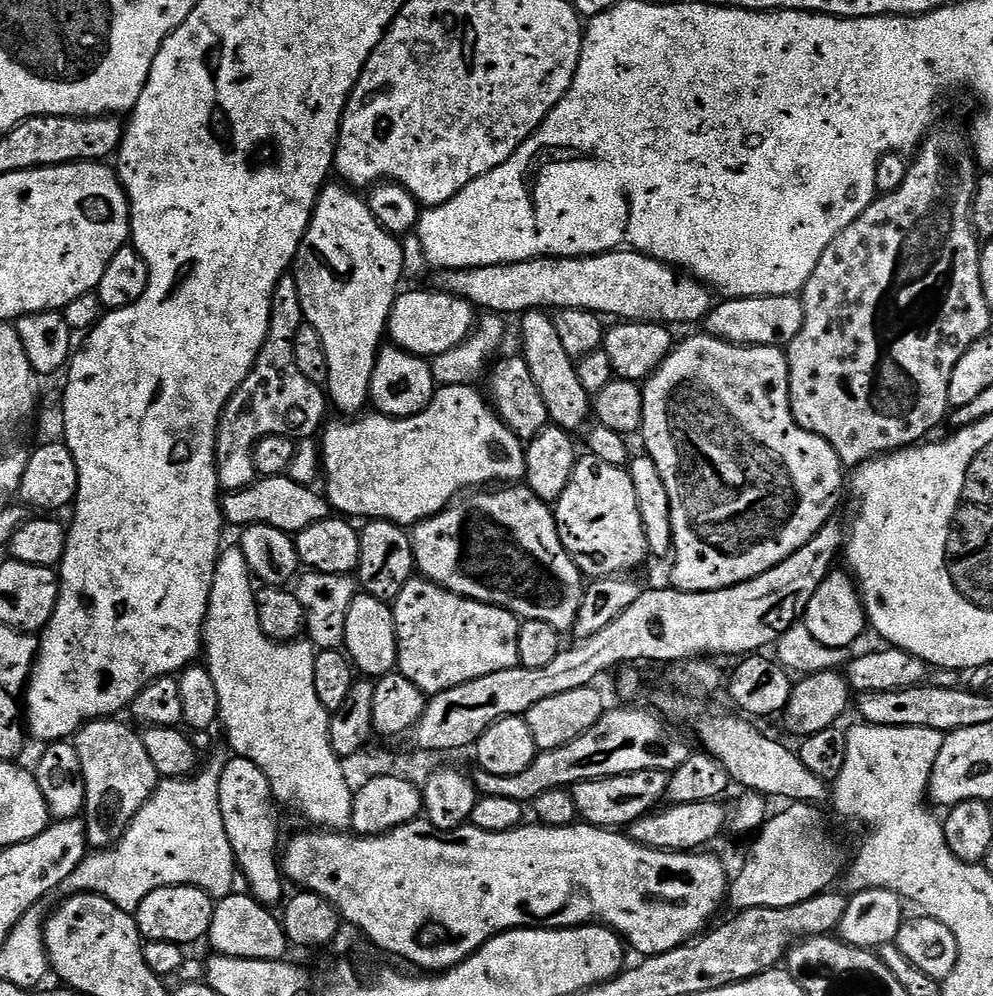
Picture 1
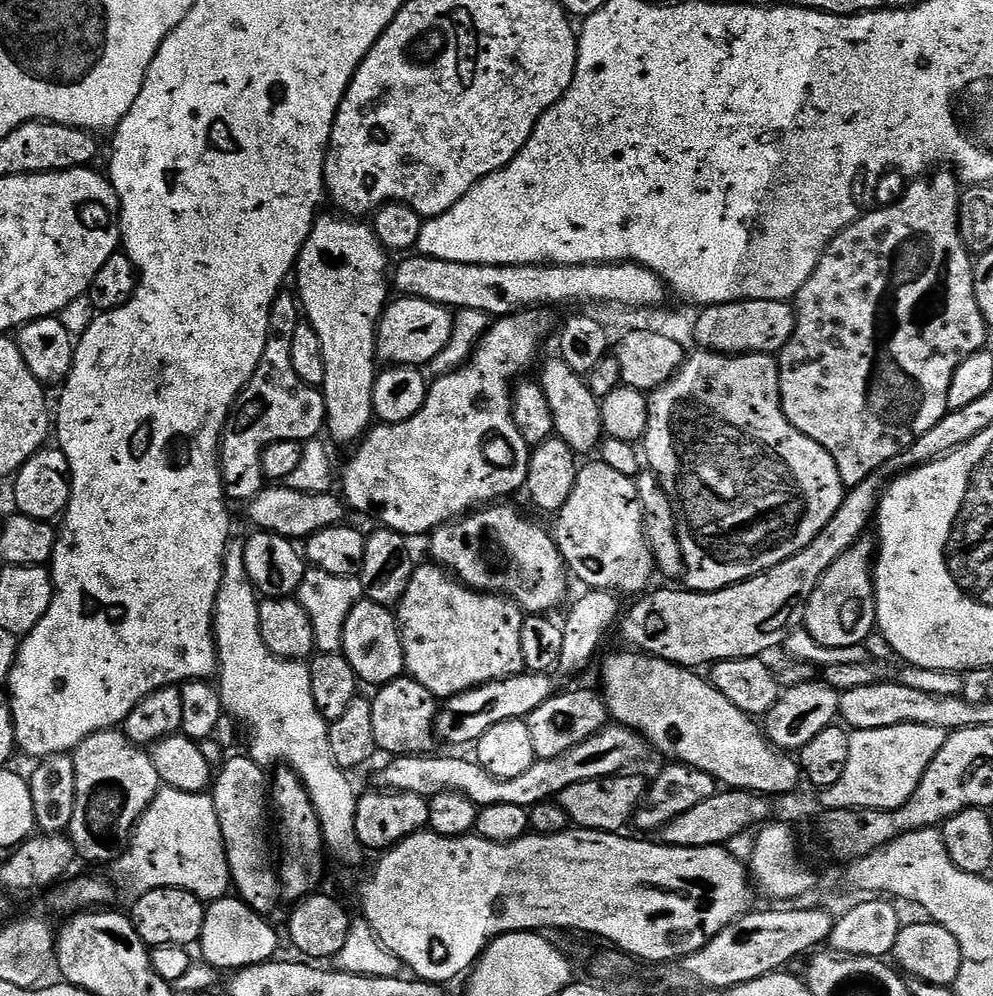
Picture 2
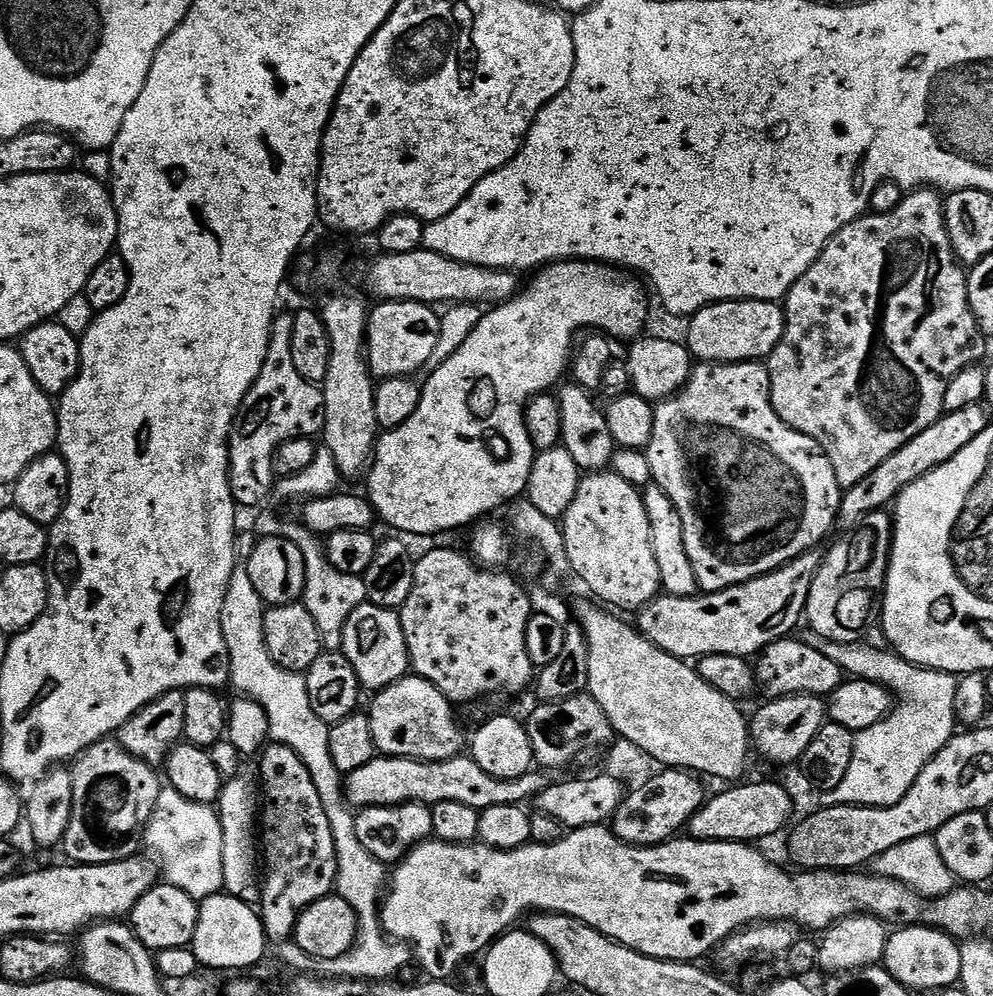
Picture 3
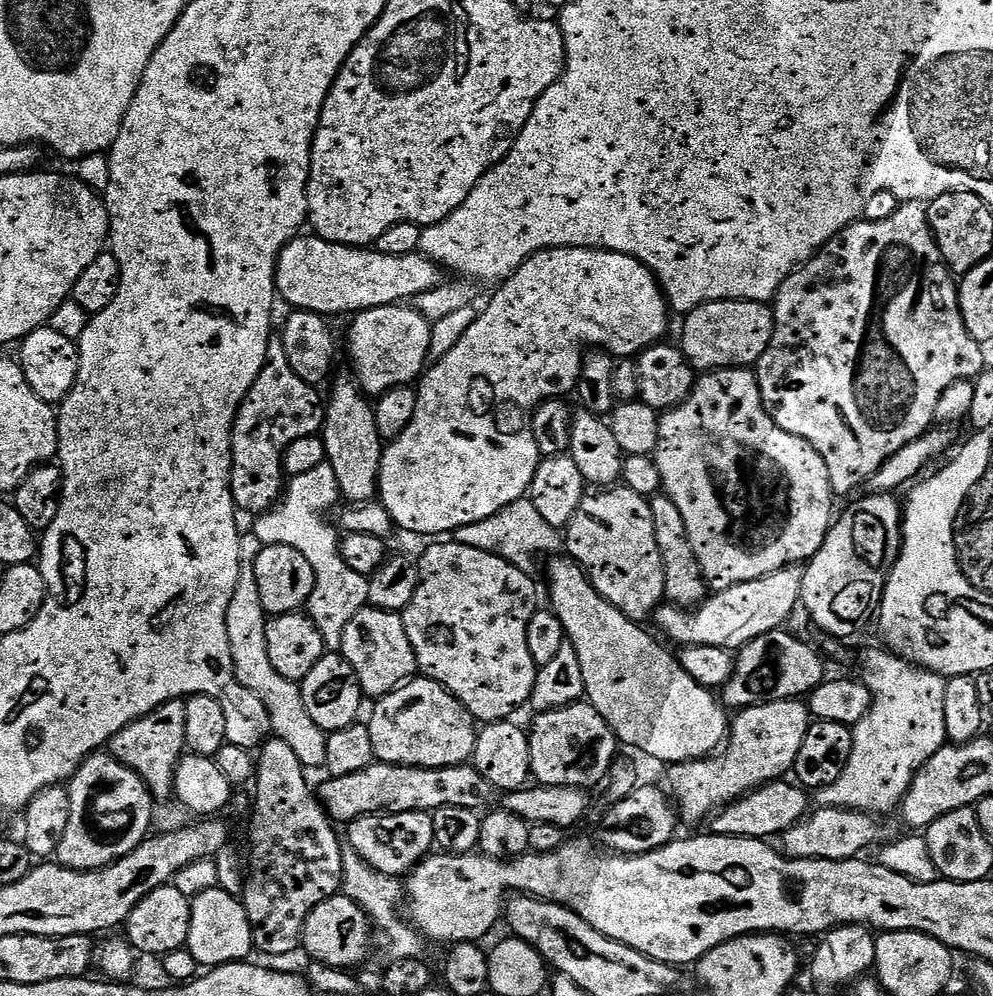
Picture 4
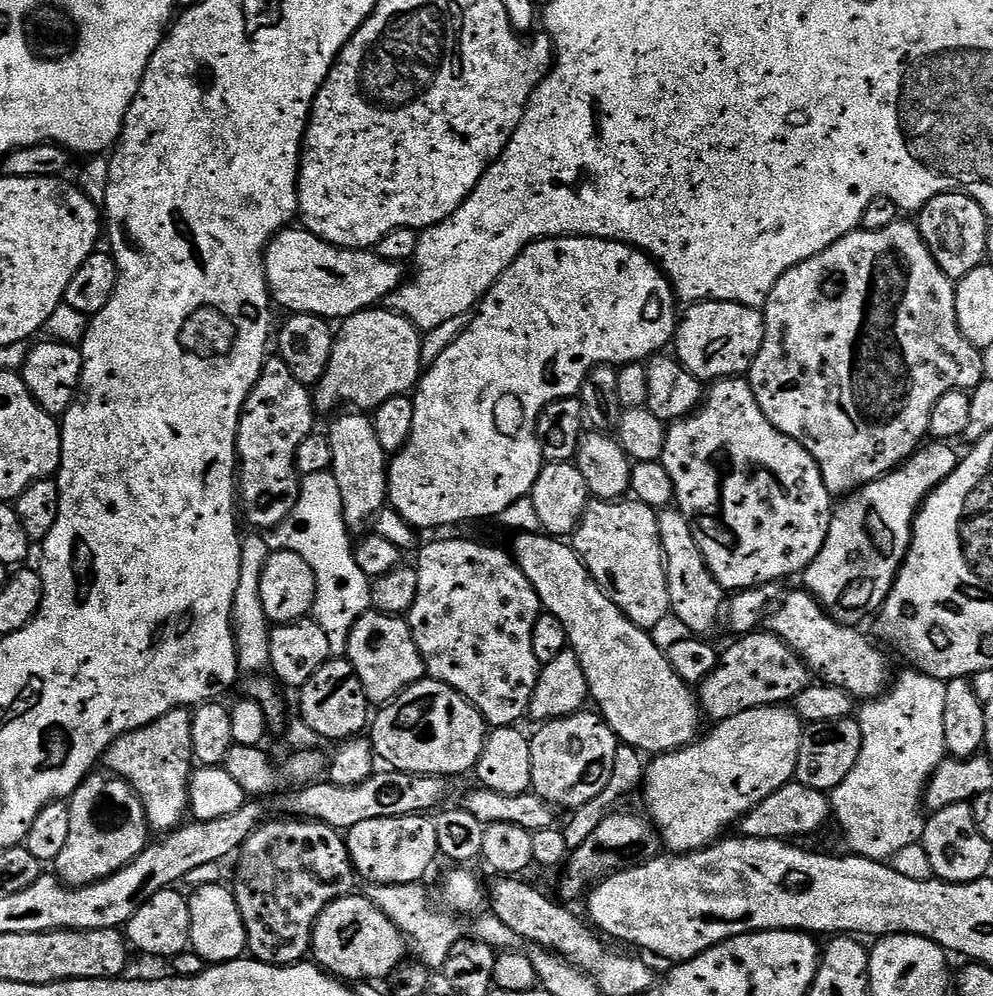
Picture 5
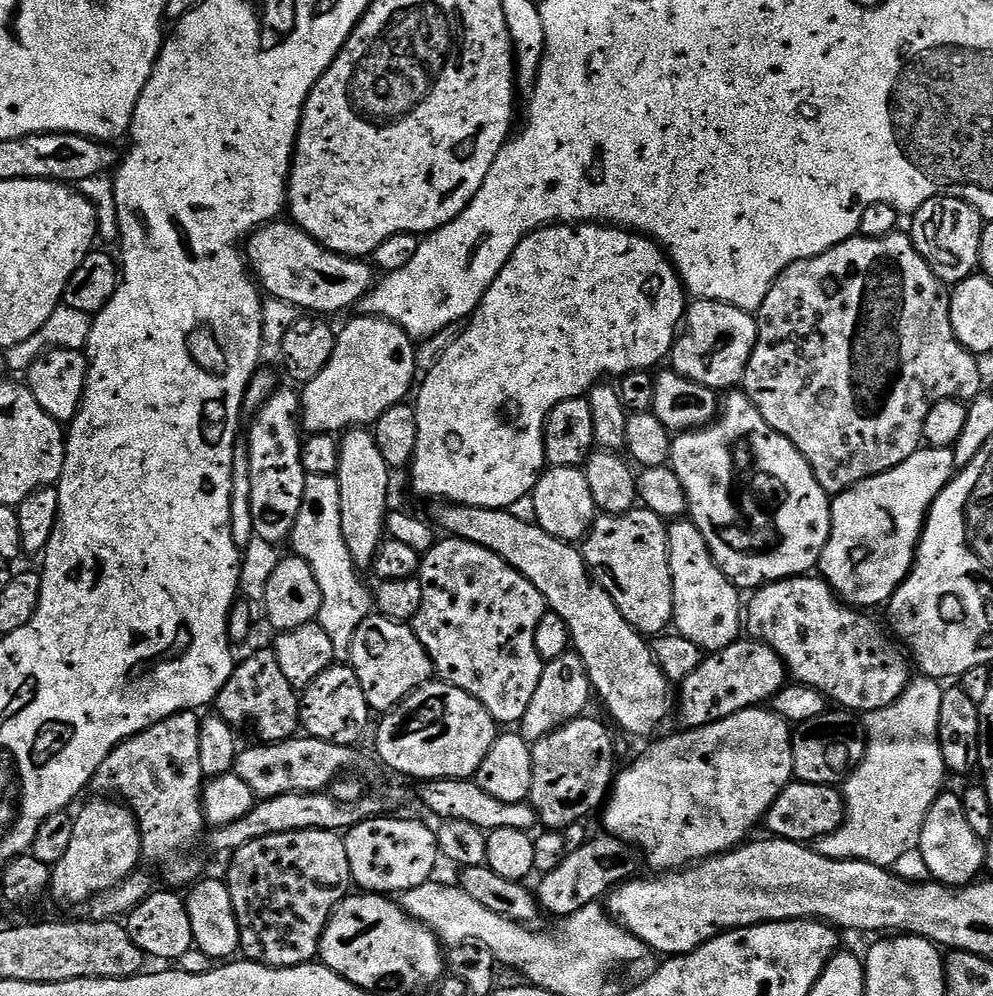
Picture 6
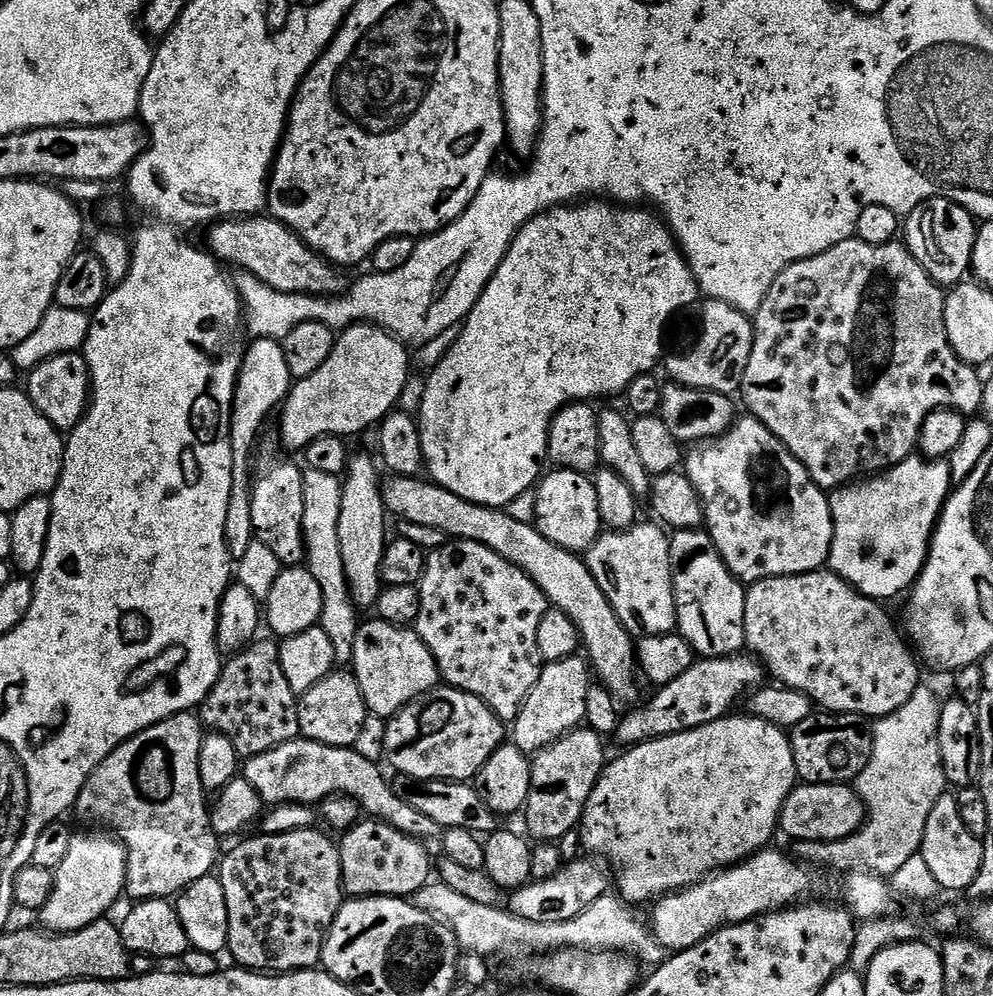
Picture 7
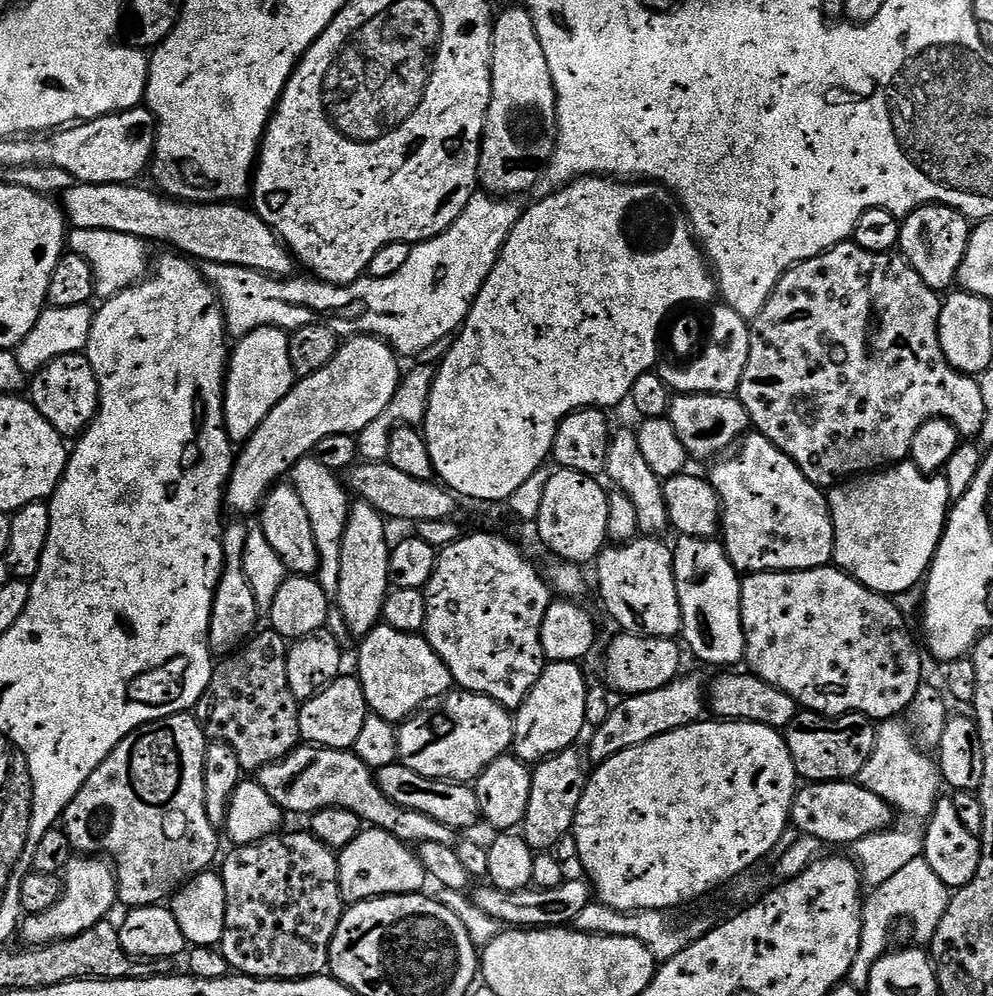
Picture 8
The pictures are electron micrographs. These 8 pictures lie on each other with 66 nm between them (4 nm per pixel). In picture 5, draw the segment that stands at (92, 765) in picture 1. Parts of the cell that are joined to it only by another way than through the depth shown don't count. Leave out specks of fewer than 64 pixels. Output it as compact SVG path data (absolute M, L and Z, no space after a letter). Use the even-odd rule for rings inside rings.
M89 774L70 797L70 835L62 854L54 861L55 875L73 888L110 878L138 858L150 843L148 819L134 789L119 776L96 775Z

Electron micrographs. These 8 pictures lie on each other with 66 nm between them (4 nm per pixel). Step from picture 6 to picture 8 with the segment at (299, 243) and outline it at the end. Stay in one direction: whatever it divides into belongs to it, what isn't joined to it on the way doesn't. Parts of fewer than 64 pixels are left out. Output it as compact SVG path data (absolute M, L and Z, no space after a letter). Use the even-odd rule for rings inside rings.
M76 186L76 189L62 200L67 219L76 226L105 228L147 238L149 241L165 240L176 247L173 249L177 253L209 264L242 266L265 274L273 272L276 276L288 276L298 268L297 261L283 240L251 207L243 208L245 205L240 202L175 204L172 200L163 200L156 192L147 192L144 188L136 187L140 186Z

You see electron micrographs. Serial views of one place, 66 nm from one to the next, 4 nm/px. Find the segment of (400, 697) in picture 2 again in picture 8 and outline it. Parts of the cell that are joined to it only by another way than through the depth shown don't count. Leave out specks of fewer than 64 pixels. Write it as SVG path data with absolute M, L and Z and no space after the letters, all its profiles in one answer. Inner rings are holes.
M453 690L435 707L425 706L399 725L399 763L431 780L474 782L499 756L509 755L513 723L513 713L498 702L474 692Z

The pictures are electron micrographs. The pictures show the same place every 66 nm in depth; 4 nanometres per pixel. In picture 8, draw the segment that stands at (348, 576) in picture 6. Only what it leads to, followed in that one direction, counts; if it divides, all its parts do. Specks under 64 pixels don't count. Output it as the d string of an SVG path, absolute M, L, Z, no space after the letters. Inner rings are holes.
M309 454L296 463L290 473L291 483L302 498L302 506L306 506L306 514L310 514L310 526L314 530L314 538L318 542L320 559L322 561L319 579L325 585L334 586L340 581L340 547L344 537L344 527L348 525L348 510L350 507L349 493L339 484L337 473L326 470L315 455Z

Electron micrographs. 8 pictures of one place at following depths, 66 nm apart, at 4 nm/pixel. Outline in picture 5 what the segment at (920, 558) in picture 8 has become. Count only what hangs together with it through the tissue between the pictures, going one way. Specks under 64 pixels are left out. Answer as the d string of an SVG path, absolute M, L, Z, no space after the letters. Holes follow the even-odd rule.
M948 442L925 443L919 450L913 452L901 467L889 472L887 476L880 476L865 484L835 505L826 542L814 558L814 562L810 562L804 569L802 579L804 579L803 587L815 596L816 601L839 624L863 625L862 622L867 616L875 617L884 607L892 584L900 573L900 567L908 556L909 548L912 547L912 526L916 523L916 513L919 512L920 505L956 469L958 455L956 456L952 448L955 447Z

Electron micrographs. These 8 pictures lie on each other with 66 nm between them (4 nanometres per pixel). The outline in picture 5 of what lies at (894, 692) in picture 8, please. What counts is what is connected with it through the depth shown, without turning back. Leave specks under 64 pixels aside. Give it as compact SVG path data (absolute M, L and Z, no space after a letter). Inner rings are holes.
M799 591L790 593L777 608L775 605L771 609L768 624L766 620L767 631L793 648L807 664L809 673L816 675L817 672L823 683L846 690L860 702L871 702L883 696L893 679L887 658L860 633L859 627L839 624L811 592Z

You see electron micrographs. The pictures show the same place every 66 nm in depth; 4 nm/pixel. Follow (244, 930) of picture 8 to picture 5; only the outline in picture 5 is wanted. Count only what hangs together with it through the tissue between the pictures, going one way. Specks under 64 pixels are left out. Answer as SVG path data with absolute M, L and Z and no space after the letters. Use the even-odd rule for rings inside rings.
M275 818L269 819L260 825L254 834L250 834L250 838L245 842L243 848L238 853L238 861L240 865L236 868L236 884L234 883L234 891L236 893L236 901L238 902L238 910L242 914L242 922L246 926L246 938L248 939L247 951L250 953L251 959L260 960L265 966L296 966L301 963L300 960L306 957L312 951L312 932L316 928L318 918L326 910L326 906L330 906L335 900L341 900L344 896L349 895L353 891L352 888L358 884L356 869L352 867L352 861L348 859L348 846L345 837L339 831L325 824L318 824L306 820L297 820L295 818Z

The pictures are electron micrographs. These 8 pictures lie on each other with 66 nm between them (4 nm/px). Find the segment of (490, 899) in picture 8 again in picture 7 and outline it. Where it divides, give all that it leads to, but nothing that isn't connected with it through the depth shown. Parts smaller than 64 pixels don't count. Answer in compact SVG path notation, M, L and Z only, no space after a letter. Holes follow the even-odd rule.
M587 859L576 860L573 864L572 861L565 863L562 871L554 878L525 884L522 894L509 895L512 897L506 900L508 911L515 916L530 918L530 922L570 922L570 918L578 918L578 914L582 914L586 906L598 902L598 898L607 896L610 892L609 869L599 859Z

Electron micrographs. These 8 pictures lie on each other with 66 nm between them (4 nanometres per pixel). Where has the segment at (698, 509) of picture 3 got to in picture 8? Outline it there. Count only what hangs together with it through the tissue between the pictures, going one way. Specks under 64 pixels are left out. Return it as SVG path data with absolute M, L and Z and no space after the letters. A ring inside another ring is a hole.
M745 435L740 446L740 456L718 465L712 476L710 475L712 489L720 497L722 543L736 571L741 574L805 572L811 568L831 565L836 550L836 539L827 495L815 484L811 484L806 474L798 470L794 461L764 436Z

